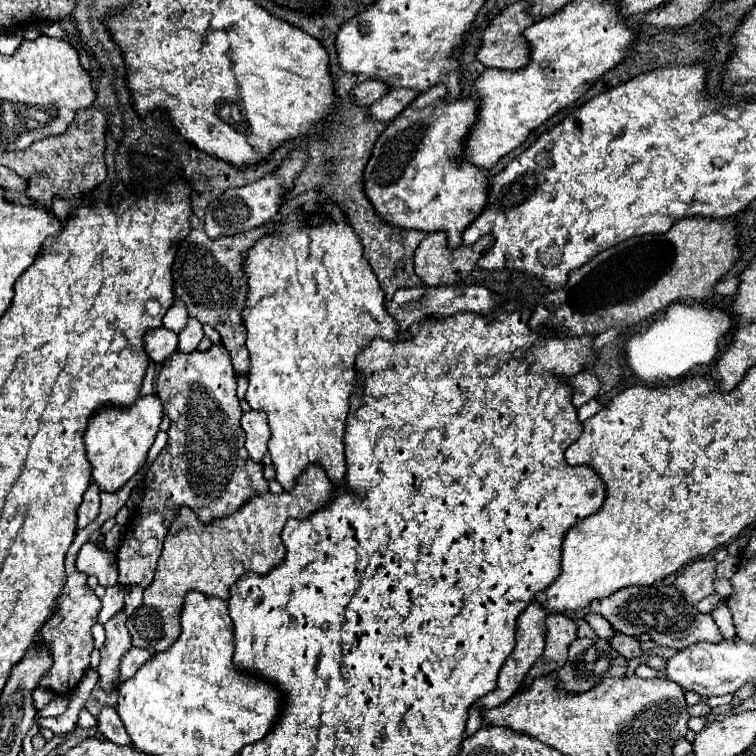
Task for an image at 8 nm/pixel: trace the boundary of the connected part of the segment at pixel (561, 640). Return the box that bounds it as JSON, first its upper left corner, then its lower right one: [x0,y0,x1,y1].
[522,613,576,689]

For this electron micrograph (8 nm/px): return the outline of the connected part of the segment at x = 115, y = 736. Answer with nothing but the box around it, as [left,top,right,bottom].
[98,707,130,745]

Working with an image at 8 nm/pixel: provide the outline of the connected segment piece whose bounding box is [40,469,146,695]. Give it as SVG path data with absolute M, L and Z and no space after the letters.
M142 469L140 473L136 473L124 489L120 489L120 493L112 495L112 493L102 493L102 507L100 507L100 515L98 519L94 519L94 523L90 523L88 527L84 529L78 529L76 535L74 535L74 541L66 553L66 585L62 589L62 595L58 599L58 609L54 611L54 615L44 623L42 631L40 631L40 639L52 647L52 657L54 657L54 665L52 669L48 671L48 675L40 681L40 687L52 687L52 691L60 693L60 695L68 695L76 685L78 681L82 679L84 671L90 667L90 653L94 649L92 645L92 633L90 633L90 627L96 623L96 617L98 617L98 611L100 611L100 599L94 595L94 591L88 587L86 583L86 575L84 573L78 573L74 569L74 559L76 559L76 553L80 551L80 547L88 541L90 533L100 527L106 519L114 517L118 513L118 509L128 501L130 497L130 491L138 485L140 481L140 475L144 473L146 469Z

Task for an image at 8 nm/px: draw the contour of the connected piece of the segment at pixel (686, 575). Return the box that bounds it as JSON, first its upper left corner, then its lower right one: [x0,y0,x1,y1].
[674,559,716,605]

